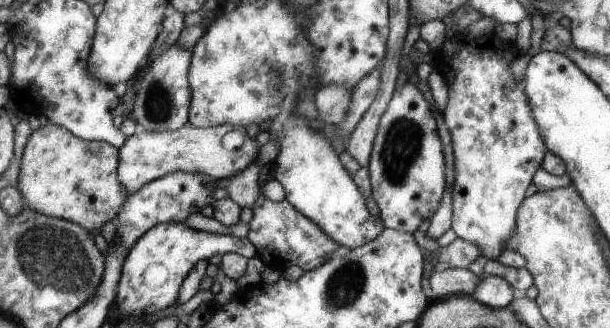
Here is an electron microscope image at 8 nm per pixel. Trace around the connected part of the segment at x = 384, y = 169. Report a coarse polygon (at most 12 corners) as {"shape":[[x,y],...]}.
{"shape":[[396,84],[367,166],[384,228],[439,209],[442,145],[424,95]]}

